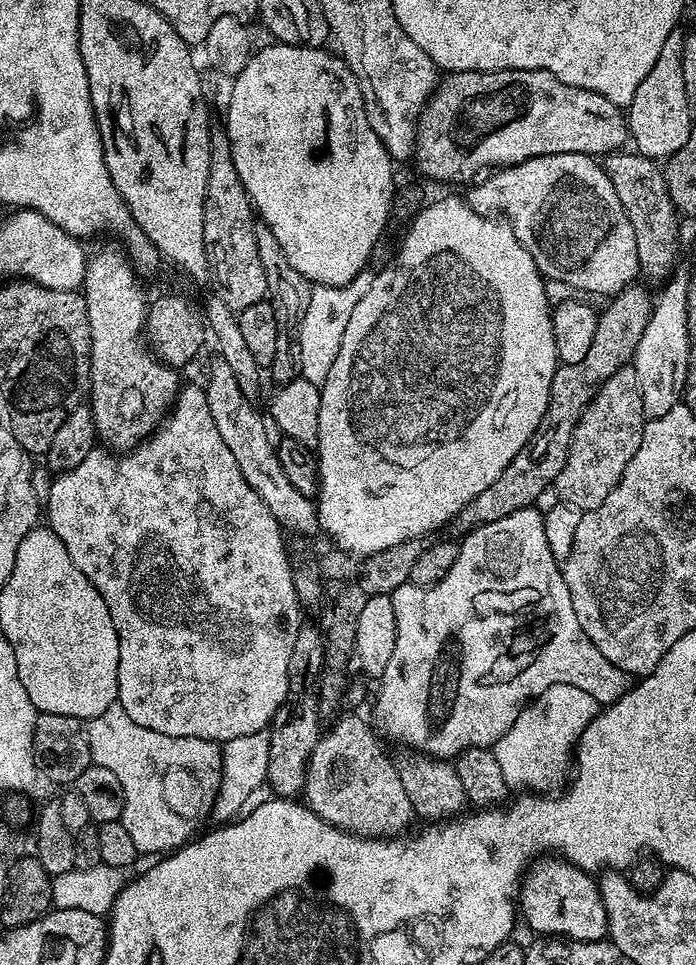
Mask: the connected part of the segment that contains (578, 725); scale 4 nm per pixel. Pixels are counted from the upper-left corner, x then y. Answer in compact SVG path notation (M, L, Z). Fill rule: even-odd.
M569 684L546 690L527 704L522 714L518 714L514 726L510 726L494 746L498 766L502 766L509 789L531 790L536 794L548 794L559 789L569 775L580 733L597 711L598 705L593 696Z

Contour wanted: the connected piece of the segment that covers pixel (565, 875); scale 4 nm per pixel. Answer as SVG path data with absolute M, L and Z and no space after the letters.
M541 854L528 865L524 879L520 882L518 908L528 919L530 927L544 938L563 938L566 940L602 940L608 936L606 906L602 902L599 883L589 873L574 866L559 854Z

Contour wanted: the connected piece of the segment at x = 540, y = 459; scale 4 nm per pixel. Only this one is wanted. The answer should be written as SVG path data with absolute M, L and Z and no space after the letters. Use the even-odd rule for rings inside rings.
M633 282L627 288L615 293L605 303L609 304L605 306L604 312L602 308L602 313L597 315L594 342L590 342L590 350L586 350L586 358L582 358L582 362L560 364L557 367L554 378L550 382L550 398L546 406L546 414L542 414L540 427L526 442L526 446L522 446L522 450L518 454L514 454L510 466L506 466L506 470L502 470L502 474L498 474L498 478L494 478L494 482L490 482L490 486L486 486L486 490L482 490L482 494L470 498L470 502L466 502L466 506L462 506L462 510L451 520L450 528L460 532L459 534L467 534L473 532L478 526L498 522L498 518L506 518L506 514L514 514L514 510L533 507L537 503L536 499L547 488L549 491L555 485L558 474L562 474L562 466L566 466L566 458L570 454L570 442L574 438L574 430L582 418L584 408L595 398L596 391L618 369L627 368L631 365L632 355L636 352L638 341L642 339L642 333L646 331L646 322L650 322L650 314L654 307L653 293L651 291L648 293L647 290L649 291L643 283Z

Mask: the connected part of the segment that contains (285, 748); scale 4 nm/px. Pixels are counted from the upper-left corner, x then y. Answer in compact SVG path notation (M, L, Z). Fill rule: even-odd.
M289 699L276 712L270 725L268 738L268 778L267 787L277 797L296 798L304 791L306 766L316 743L320 741L322 713L317 701ZM276 791L276 792L275 792Z

